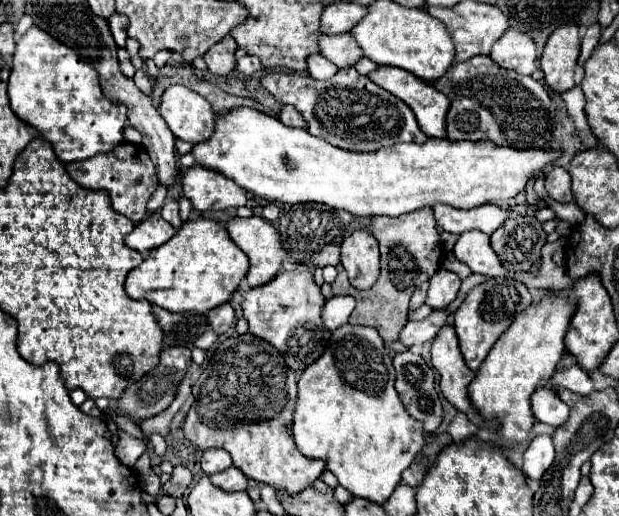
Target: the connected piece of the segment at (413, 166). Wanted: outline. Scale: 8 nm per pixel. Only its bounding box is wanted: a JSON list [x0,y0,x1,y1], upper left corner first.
[192,107,560,217]

